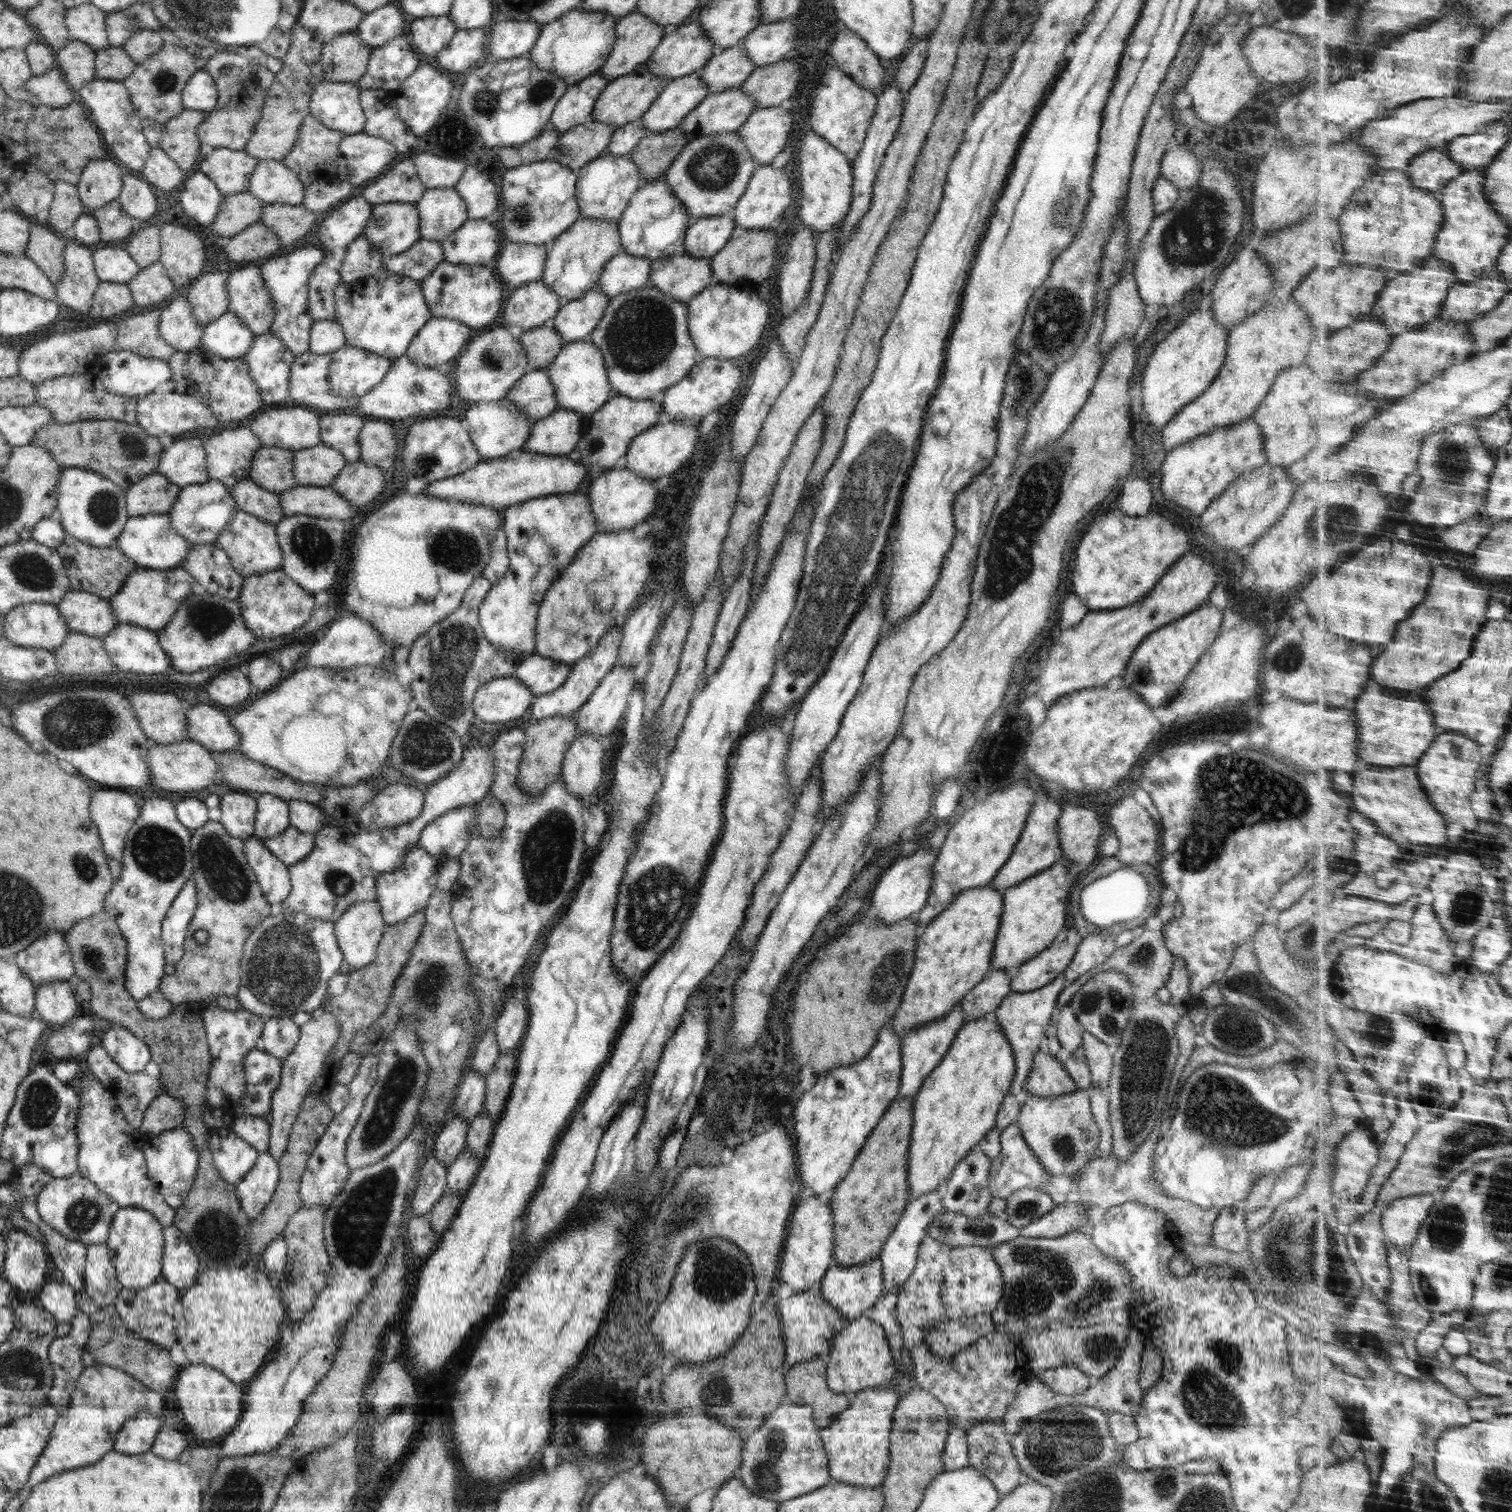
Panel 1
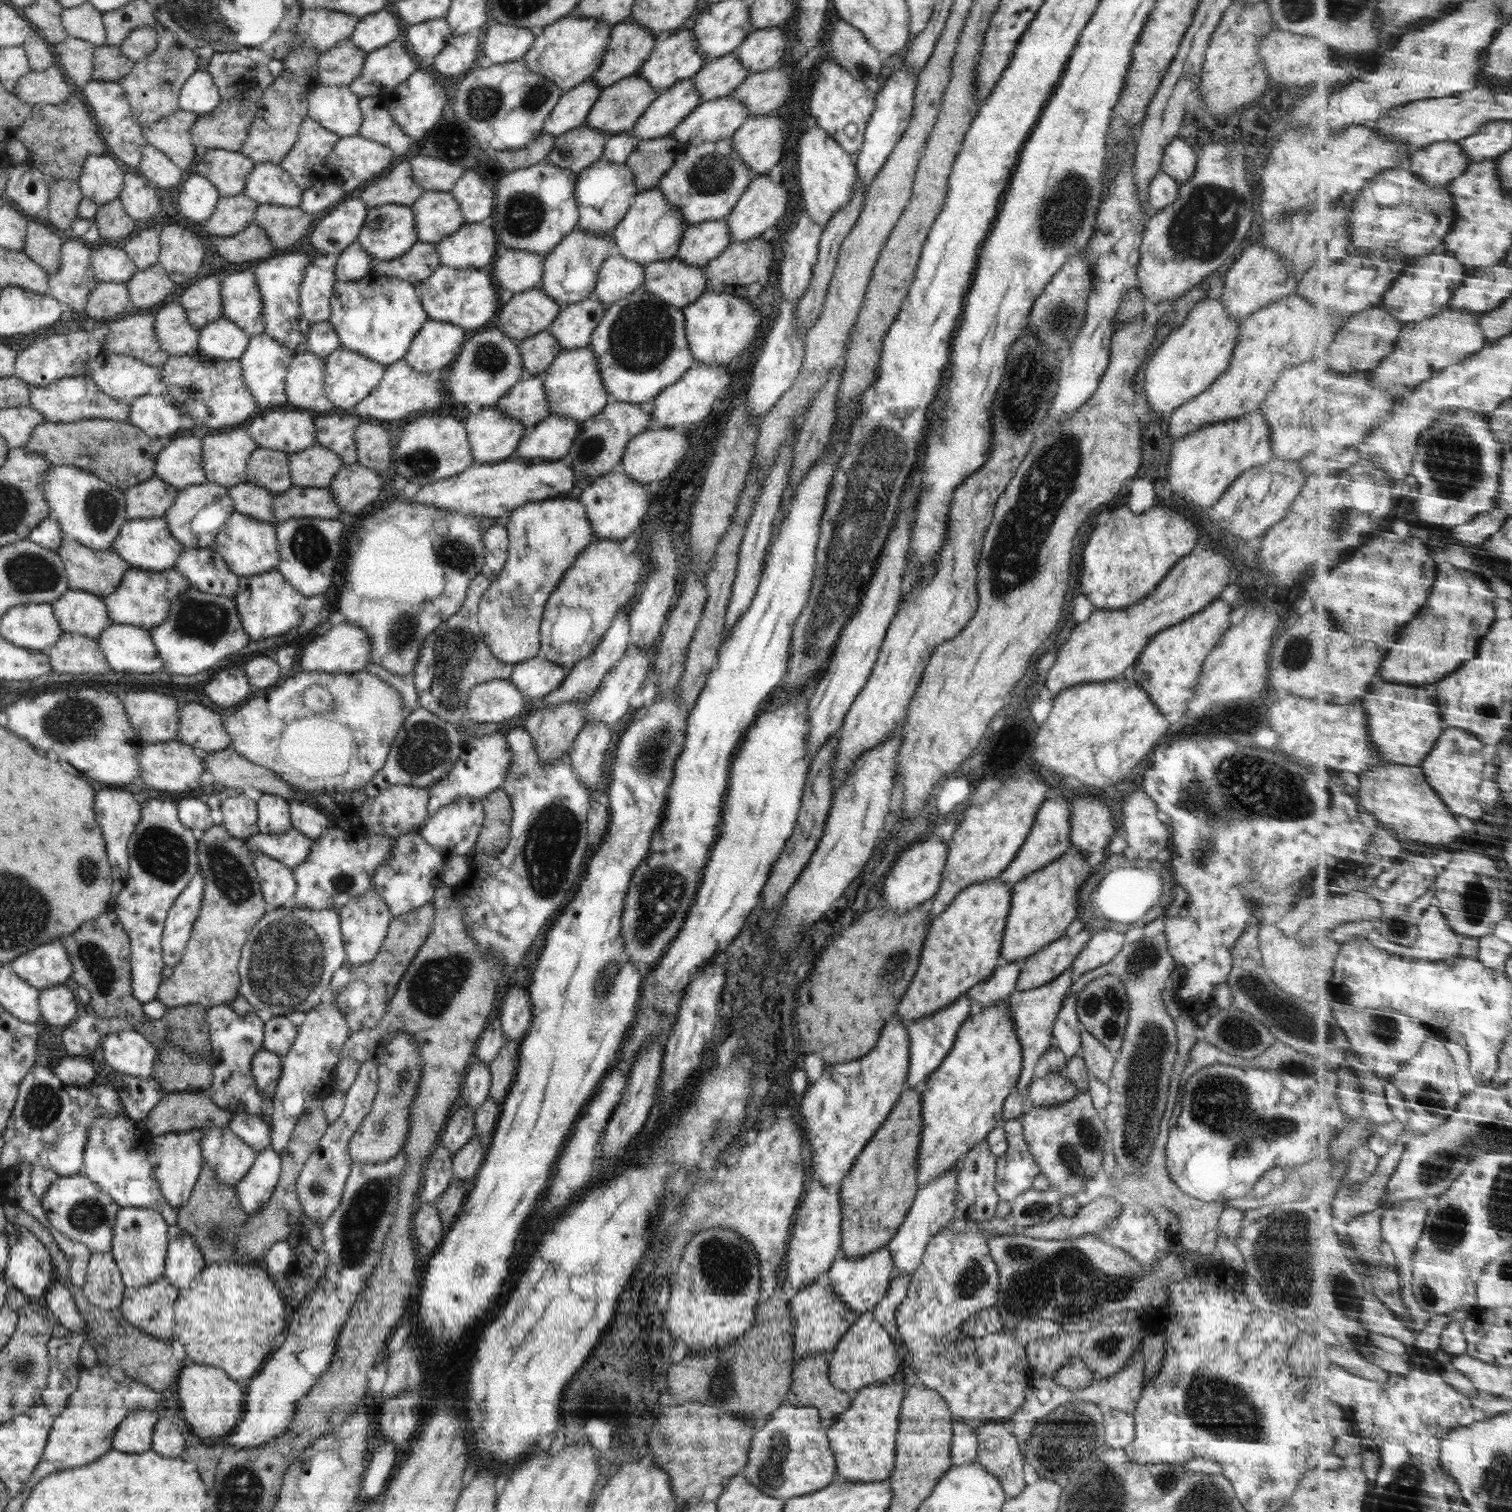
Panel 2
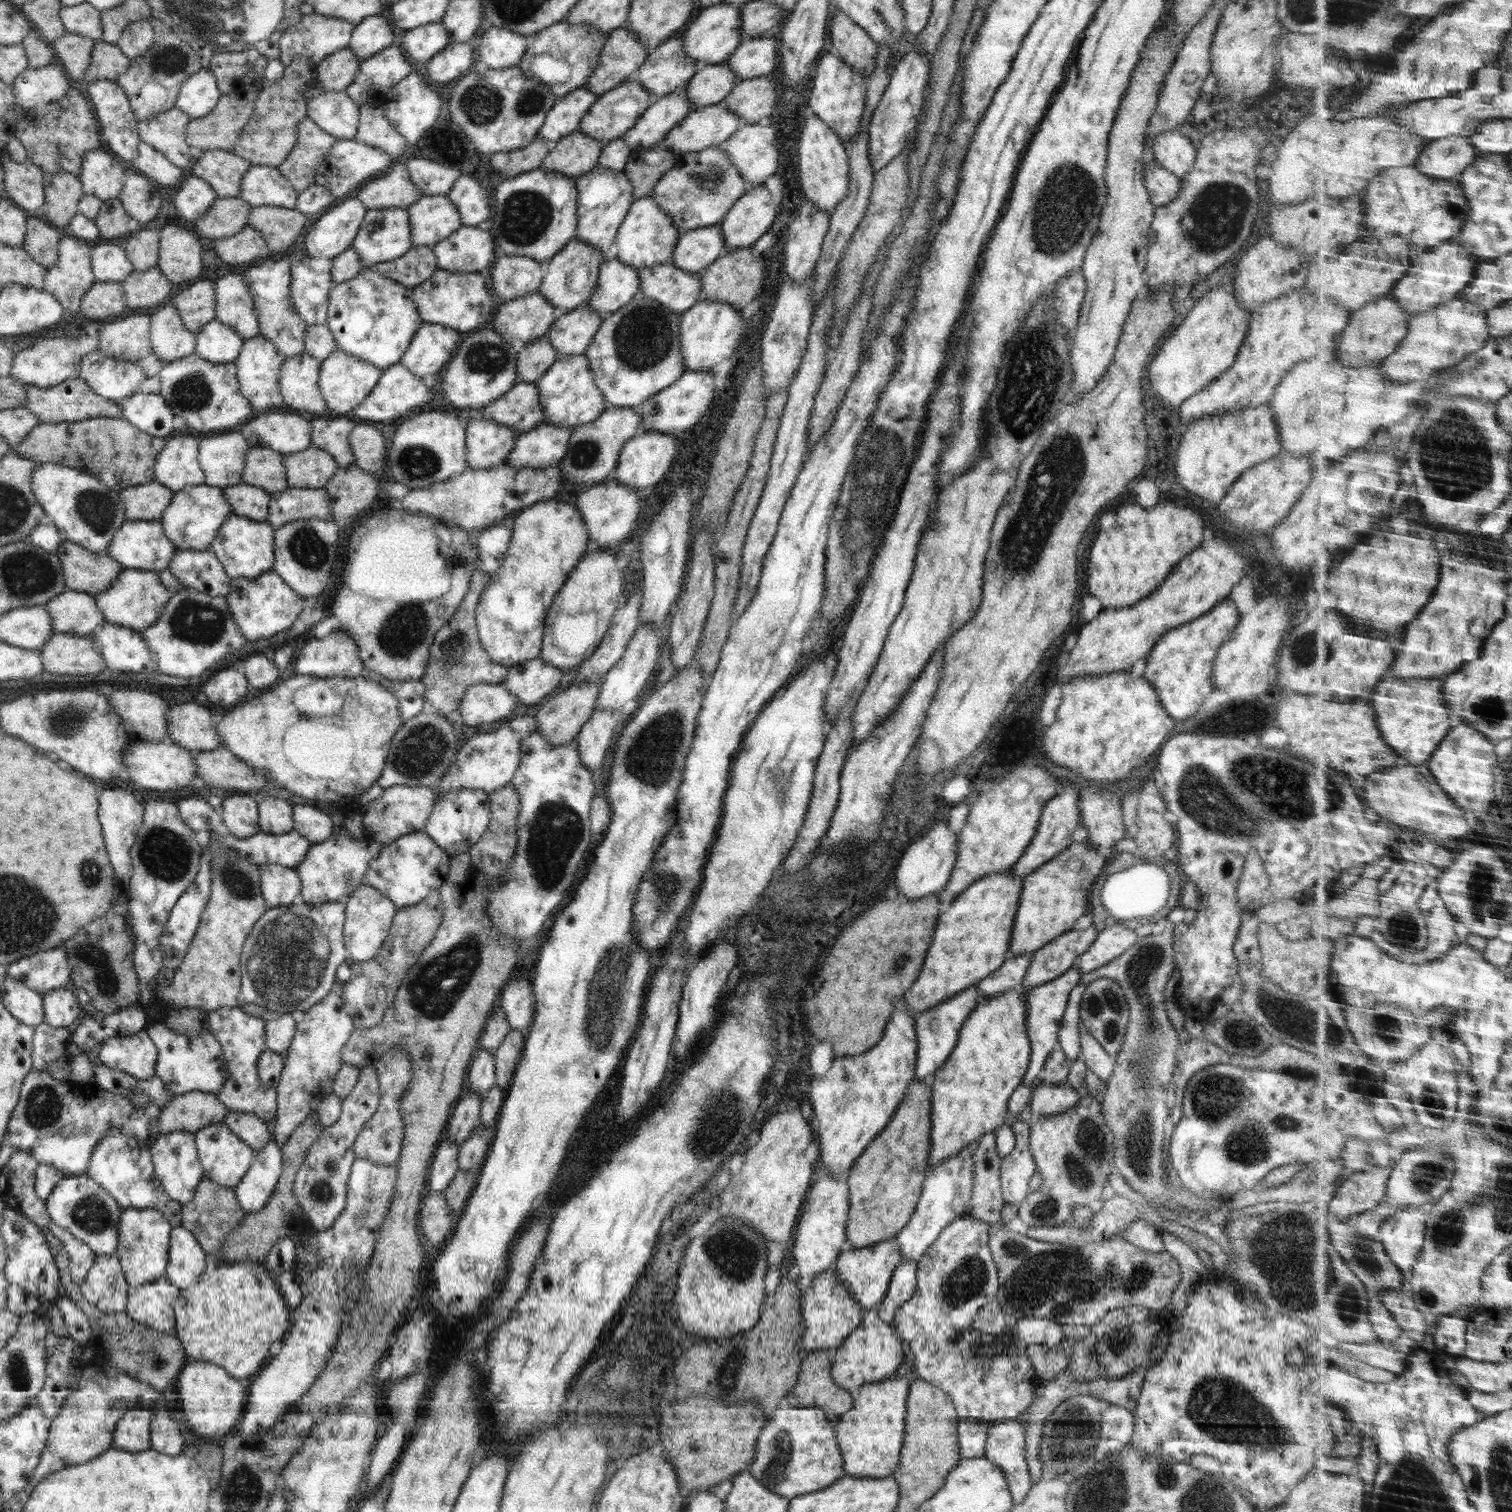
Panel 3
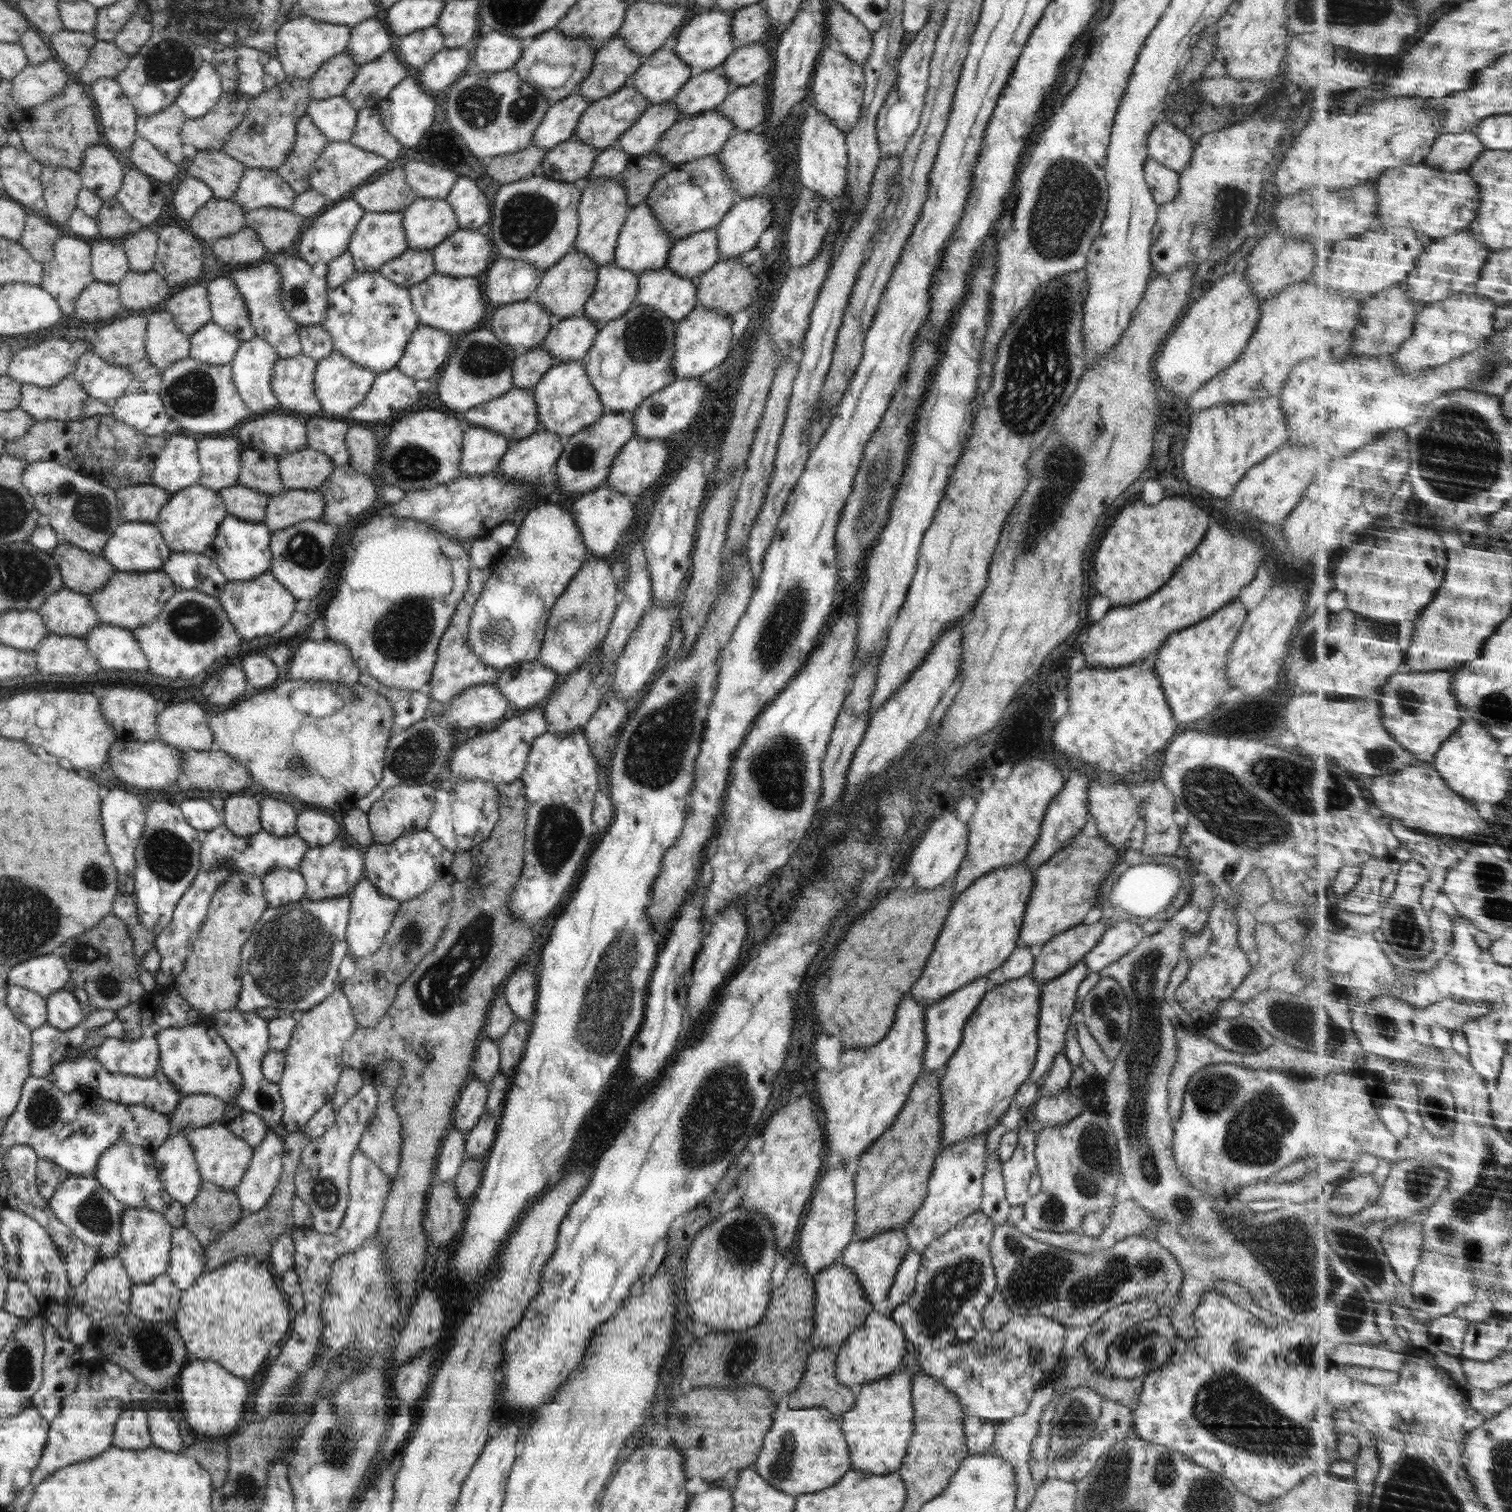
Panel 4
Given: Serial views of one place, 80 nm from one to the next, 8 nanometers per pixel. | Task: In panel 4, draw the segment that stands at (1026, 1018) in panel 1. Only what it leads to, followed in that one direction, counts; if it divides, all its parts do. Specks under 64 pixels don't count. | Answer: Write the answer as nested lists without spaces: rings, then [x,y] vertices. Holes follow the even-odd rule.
[[[1079,960],[1058,978],[1053,978],[1041,986],[1037,1026],[1038,1052],[1036,1053],[1035,1063],[1028,1078],[1029,1080],[1041,1081],[1050,1070],[1054,1057],[1058,1053],[1063,1052],[1064,1046],[1066,1046],[1067,1030],[1075,1010],[1077,988],[1089,973],[1090,970],[1088,970],[1086,963],[1083,960]]]

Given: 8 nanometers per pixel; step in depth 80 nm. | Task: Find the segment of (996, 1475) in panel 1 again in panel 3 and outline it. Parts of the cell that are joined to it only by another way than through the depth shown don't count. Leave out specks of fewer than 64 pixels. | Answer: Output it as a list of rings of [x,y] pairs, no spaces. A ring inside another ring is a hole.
[[[1021,1417],[988,1424],[983,1457],[997,1464],[1005,1474],[1012,1504],[1024,1502],[1032,1488],[1024,1456],[1025,1424]]]

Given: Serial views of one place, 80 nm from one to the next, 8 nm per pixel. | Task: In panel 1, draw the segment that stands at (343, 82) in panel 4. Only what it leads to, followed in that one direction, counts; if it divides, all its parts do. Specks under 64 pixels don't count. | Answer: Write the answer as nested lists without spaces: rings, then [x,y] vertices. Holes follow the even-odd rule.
[[[344,33],[322,45],[321,61],[326,81],[356,83],[366,73],[371,48],[354,33]]]

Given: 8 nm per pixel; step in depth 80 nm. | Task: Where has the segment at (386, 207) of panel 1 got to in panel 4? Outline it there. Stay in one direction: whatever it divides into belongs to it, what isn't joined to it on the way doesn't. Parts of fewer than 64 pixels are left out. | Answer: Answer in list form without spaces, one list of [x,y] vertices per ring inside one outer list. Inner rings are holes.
[[[382,211],[381,213],[365,212],[356,225],[356,230],[351,236],[347,251],[352,255],[354,272],[378,271],[389,260],[400,256],[407,248],[405,230],[403,227],[402,212]]]

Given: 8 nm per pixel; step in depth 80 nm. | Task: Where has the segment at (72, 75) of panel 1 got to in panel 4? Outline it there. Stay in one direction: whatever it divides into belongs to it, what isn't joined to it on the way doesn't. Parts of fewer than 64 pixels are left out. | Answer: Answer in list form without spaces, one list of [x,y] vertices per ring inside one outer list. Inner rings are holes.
[[[68,29],[60,30],[54,36],[47,38],[51,50],[56,52],[64,68],[77,75],[86,65],[96,40],[97,38],[92,34]]]

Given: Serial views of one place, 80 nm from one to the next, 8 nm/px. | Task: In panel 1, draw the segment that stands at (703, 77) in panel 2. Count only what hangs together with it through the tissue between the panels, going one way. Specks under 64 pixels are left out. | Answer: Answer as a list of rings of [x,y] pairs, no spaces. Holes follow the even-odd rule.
[[[744,46],[718,50],[700,70],[700,80],[704,81],[709,93],[740,87],[755,70]]]

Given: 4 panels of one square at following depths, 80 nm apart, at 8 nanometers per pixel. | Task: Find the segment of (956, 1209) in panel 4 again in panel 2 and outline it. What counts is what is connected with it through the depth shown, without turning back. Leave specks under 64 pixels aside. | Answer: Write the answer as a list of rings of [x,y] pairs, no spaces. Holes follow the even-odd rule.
[[[960,1164],[955,1165],[940,1178],[928,1184],[923,1184],[918,1189],[914,1202],[904,1217],[902,1226],[898,1228],[896,1235],[887,1245],[890,1253],[892,1253],[892,1263],[894,1263],[894,1273],[892,1273],[891,1278],[896,1277],[898,1274],[914,1273],[914,1270],[918,1268],[922,1261],[928,1242],[953,1219],[955,1213],[955,1204],[953,1202],[959,1195],[957,1189],[957,1170],[959,1167],[961,1167]]]

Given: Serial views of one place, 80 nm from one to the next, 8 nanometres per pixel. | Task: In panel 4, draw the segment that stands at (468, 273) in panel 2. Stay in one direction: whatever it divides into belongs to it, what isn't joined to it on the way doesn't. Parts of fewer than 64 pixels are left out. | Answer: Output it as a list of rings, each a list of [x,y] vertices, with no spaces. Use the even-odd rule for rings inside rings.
[[[434,272],[427,280],[410,287],[409,294],[419,324],[450,335],[473,331],[490,311],[476,278],[452,278]]]

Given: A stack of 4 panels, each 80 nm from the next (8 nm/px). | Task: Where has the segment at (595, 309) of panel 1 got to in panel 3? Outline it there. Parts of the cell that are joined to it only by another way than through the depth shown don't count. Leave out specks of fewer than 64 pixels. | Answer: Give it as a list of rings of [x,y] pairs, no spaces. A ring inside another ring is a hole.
[[[587,304],[576,310],[558,313],[546,335],[550,346],[556,349],[558,354],[584,355],[602,319],[603,316]]]

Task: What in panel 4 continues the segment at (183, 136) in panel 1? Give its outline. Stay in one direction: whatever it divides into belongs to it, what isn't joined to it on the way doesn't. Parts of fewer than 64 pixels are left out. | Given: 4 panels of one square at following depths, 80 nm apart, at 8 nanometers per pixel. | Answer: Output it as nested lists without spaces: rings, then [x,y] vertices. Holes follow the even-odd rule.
[[[176,103],[153,115],[139,115],[136,123],[137,136],[151,142],[170,162],[184,164],[183,142],[180,129],[186,119]]]

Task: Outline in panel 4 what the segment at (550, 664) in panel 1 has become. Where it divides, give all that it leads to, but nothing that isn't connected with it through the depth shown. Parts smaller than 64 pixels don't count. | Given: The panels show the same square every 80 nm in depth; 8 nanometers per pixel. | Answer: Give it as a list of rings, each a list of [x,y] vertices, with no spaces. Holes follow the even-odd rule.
[[[518,661],[500,670],[496,688],[517,709],[542,702],[561,681],[556,671],[550,670],[542,661]]]

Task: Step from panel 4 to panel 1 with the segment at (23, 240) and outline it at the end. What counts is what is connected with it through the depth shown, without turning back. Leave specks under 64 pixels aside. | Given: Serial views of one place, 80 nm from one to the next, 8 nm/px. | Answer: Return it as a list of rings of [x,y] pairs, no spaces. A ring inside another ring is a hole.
[[[35,221],[32,223],[24,255],[36,263],[52,285],[60,282],[64,275],[63,250],[66,242],[59,234],[50,232]]]

